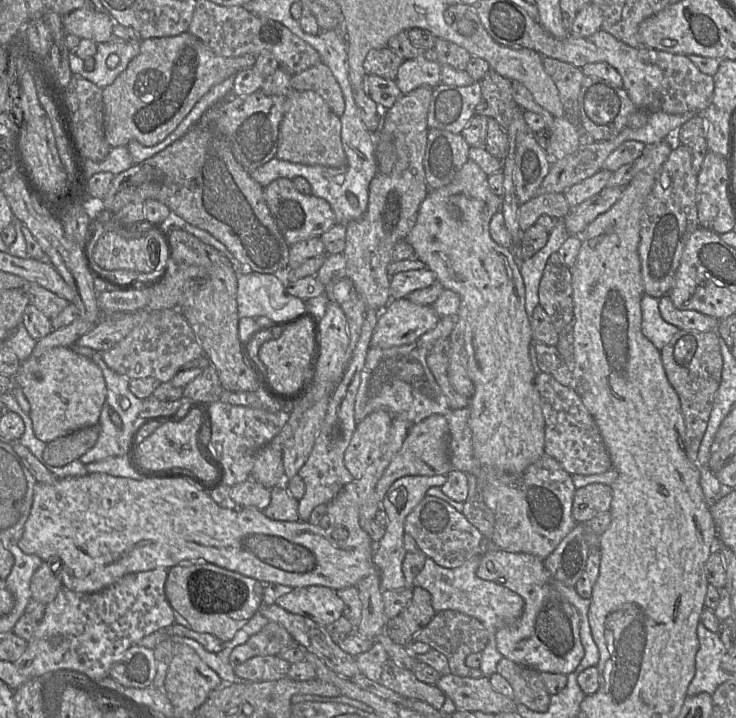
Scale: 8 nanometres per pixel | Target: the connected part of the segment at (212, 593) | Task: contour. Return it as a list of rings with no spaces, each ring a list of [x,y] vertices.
[[[181,563],[168,569],[165,596],[174,610],[188,621],[188,615],[212,613],[233,619],[252,618],[263,605],[264,585],[254,578],[241,575],[211,563]]]

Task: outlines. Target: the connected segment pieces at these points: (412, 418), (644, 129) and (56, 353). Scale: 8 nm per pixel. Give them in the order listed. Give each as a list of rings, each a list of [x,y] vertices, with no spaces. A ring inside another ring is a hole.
[[[440,317],[437,325],[413,343],[387,349],[370,346],[354,404],[354,417],[361,422],[376,410],[386,410],[394,418],[417,424],[431,415],[447,415],[450,406],[427,365],[427,356],[438,340],[449,338],[457,317]]]
[[[665,112],[649,113],[648,122],[629,133],[624,141],[634,140],[651,145],[671,137],[677,129],[691,118],[698,115],[696,112],[685,112],[683,114],[668,114]]]
[[[54,347],[39,358],[32,355],[21,363],[20,370],[13,377],[16,386],[21,387],[30,403],[29,416],[32,419],[35,436],[49,443],[73,431],[95,425],[103,403],[106,400],[106,383],[101,369],[92,360],[74,352],[70,347]]]

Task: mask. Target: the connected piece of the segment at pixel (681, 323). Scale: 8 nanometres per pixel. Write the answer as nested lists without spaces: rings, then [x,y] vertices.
[[[668,294],[659,298],[659,311],[666,322],[683,330],[706,332],[716,330],[719,324],[714,317],[694,310],[677,309]]]

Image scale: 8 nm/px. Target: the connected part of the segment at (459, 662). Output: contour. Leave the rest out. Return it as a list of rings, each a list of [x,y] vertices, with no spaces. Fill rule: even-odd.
[[[454,610],[437,612],[429,624],[417,633],[413,642],[428,644],[432,649],[442,653],[448,661],[450,672],[460,677],[480,678],[480,668],[469,668],[465,659],[472,653],[482,652],[488,643],[488,633],[484,625],[474,617]]]

